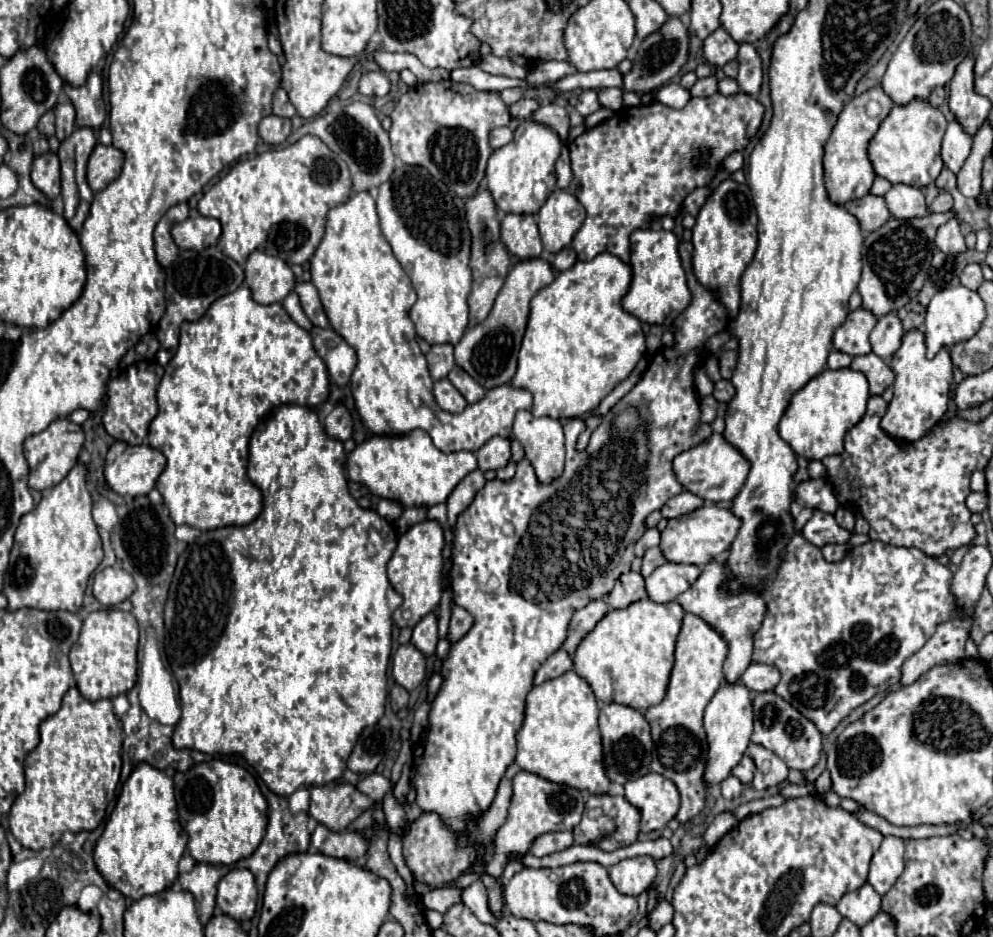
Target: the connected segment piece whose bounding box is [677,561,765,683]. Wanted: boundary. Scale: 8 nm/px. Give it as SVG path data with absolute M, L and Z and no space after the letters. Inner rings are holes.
M711 561L703 573L699 575L699 579L677 597L677 601L681 603L681 607L687 613L699 615L705 623L709 623L715 631L719 631L723 635L723 639L727 641L729 653L723 665L723 677L725 683L737 683L739 677L745 673L745 669L751 665L751 655L753 655L753 635L755 631L759 631L761 621L763 621L763 613L765 613L765 601L761 593L739 593L735 597L727 597L721 591L721 583L729 577L727 565L725 563L715 563Z

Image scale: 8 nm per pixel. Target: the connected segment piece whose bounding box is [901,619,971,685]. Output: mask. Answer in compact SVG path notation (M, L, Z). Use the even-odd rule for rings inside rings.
M951 619L937 627L935 635L903 663L901 685L911 685L939 663L955 663L965 657L965 641L971 629L971 619Z

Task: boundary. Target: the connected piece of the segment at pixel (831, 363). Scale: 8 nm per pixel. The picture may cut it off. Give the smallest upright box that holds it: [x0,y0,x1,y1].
[827,351,851,367]

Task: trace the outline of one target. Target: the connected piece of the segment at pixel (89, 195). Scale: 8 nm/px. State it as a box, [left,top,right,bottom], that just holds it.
[59,127,97,233]

